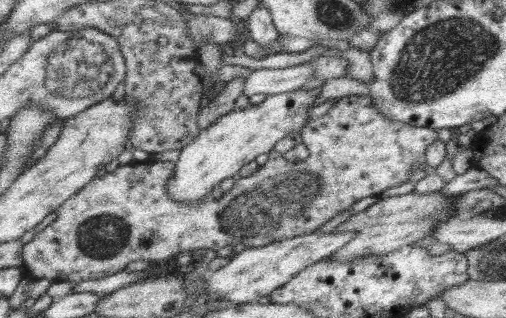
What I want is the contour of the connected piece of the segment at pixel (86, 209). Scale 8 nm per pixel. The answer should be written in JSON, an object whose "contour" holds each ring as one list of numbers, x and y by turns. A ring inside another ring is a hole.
{"contour":[[348,95,342,98,337,98,329,111,320,117,309,119,308,123,299,132,302,135,303,143,309,149,309,156,302,160,293,162,282,158,281,154,271,152,268,160,254,172,247,177,236,177,236,182,228,193,223,193,221,198,215,199,211,195,205,197,202,201,194,203,177,202,170,199,167,183,171,180,174,173,173,161,156,161,146,160,140,163,131,162,126,165,119,165,114,172,108,172,102,177,93,177,89,184,86,184,79,192,70,196,58,208,58,215,51,224,46,226,43,230,36,232,33,238,23,245,22,257,25,268,31,272,31,276,36,279,47,278,52,281,73,281,80,283,83,280,95,280,104,276,111,276,116,272,127,268,127,264,135,262,135,260,145,261,161,261,165,259,176,258,183,255,190,258,194,250,204,248,206,251,219,250,229,244,244,244,247,248,262,247,266,244,275,243,278,240,293,238,294,236,301,236,302,234,309,234,329,222,337,214,344,210,348,210,355,202,365,198,366,196,380,195,384,190,399,186,404,182,409,181,412,175,410,170,415,162,424,158,426,148,434,141,439,140,437,129,425,128,420,126,411,126,404,122,398,123,392,121,389,117,382,115,378,108,374,105,372,98,369,95]]}

